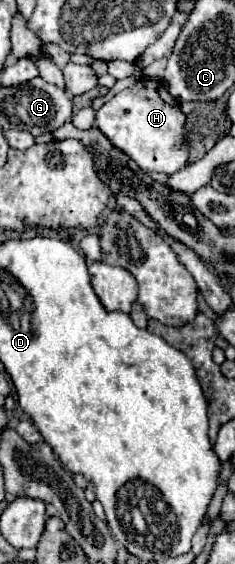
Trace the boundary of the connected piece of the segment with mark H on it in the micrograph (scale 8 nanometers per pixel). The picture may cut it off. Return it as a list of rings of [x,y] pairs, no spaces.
[[[142,78],[132,88],[118,92],[112,100],[108,100],[96,112],[96,126],[100,128],[100,132],[104,132],[104,136],[112,140],[114,148],[118,148],[128,158],[132,158],[140,166],[140,170],[148,174],[164,172],[170,176],[188,164],[188,142],[184,140],[184,124],[186,124],[186,114],[182,112],[178,100],[168,92],[164,84],[160,84],[158,80],[150,80],[150,78]]]

